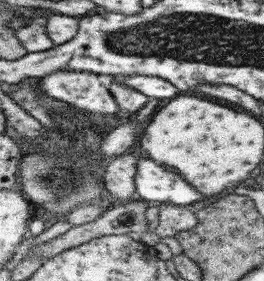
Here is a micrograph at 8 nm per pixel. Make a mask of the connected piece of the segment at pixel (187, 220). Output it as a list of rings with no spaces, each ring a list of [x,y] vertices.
[[[172,203],[158,204],[160,224],[158,228],[137,236],[138,241],[148,246],[159,246],[159,241],[166,236],[174,237],[177,232],[192,230],[198,226],[197,212]]]

